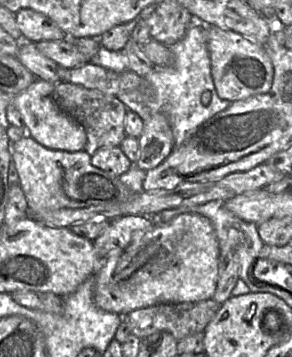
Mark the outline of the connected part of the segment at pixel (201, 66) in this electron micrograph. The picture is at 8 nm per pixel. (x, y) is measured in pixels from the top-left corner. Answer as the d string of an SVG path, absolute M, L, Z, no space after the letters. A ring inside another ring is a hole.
M194 22L181 40L169 46L174 56L174 63L166 67L156 67L152 73L143 77L151 85L153 94L144 94L135 89L120 92L116 96L128 110L137 113L142 120L147 120L152 112L165 114L172 130L174 147L181 145L201 124L229 108L232 103L229 100L222 100L215 89L206 27ZM204 91L211 93L208 105L201 103L201 94Z

